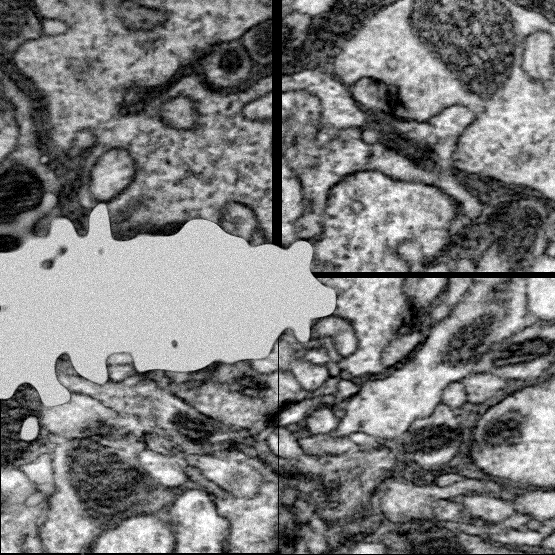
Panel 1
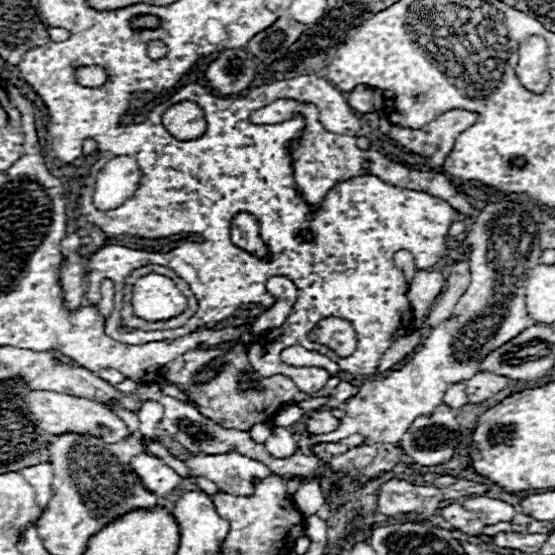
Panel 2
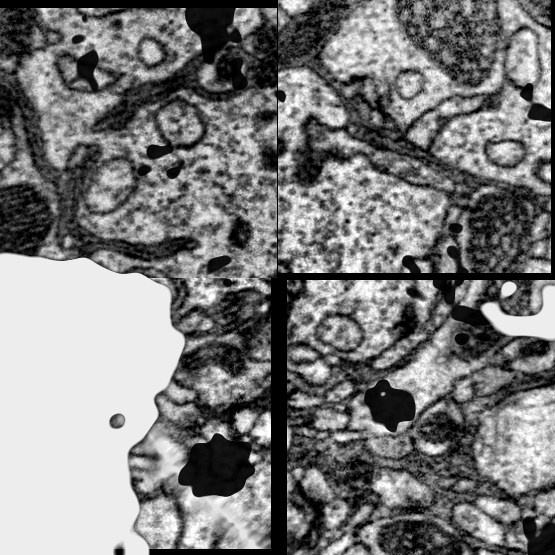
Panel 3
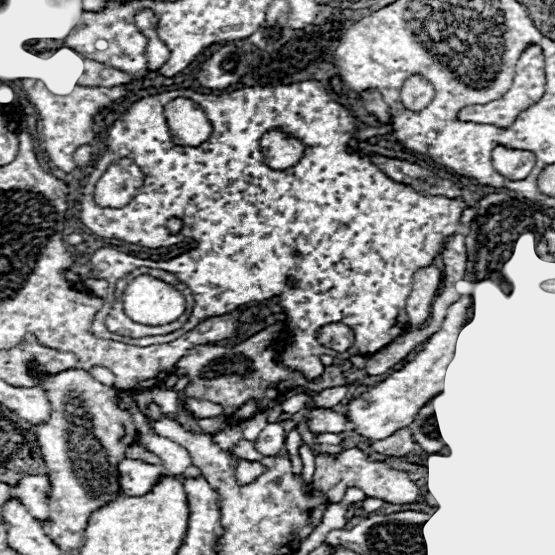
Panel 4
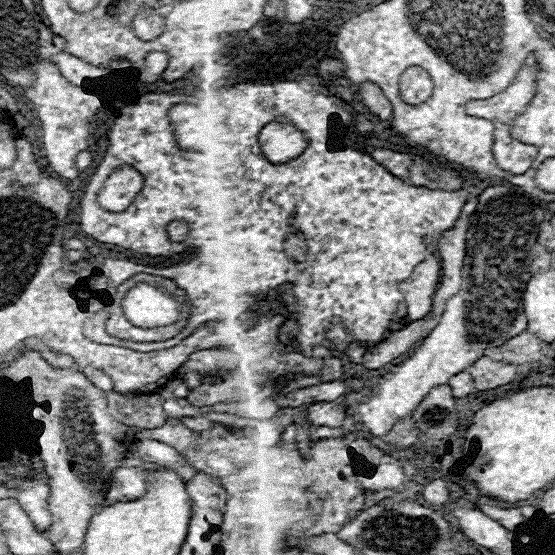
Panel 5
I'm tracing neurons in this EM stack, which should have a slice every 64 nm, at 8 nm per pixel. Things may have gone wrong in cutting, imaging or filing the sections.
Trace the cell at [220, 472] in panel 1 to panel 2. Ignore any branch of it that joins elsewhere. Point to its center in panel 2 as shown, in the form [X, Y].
[234, 473]

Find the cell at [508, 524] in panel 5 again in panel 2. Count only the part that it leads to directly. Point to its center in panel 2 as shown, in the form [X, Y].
[493, 511]

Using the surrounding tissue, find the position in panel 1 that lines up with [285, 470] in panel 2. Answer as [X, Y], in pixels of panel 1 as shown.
[286, 468]

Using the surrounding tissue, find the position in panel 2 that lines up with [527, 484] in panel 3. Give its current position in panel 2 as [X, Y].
[523, 487]

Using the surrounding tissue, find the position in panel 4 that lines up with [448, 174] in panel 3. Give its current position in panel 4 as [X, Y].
[457, 184]

